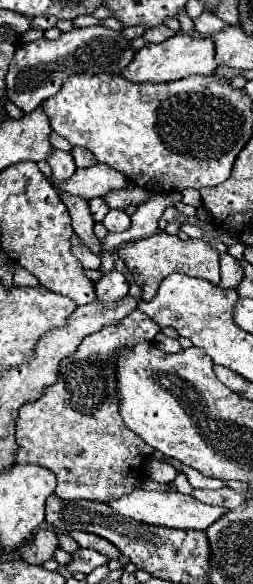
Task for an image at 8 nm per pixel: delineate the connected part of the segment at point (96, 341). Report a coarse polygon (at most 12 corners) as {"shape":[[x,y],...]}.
{"shape":[[142,311],[88,335],[20,409],[16,463],[60,499],[140,489],[154,448],[118,413],[114,357]]}

